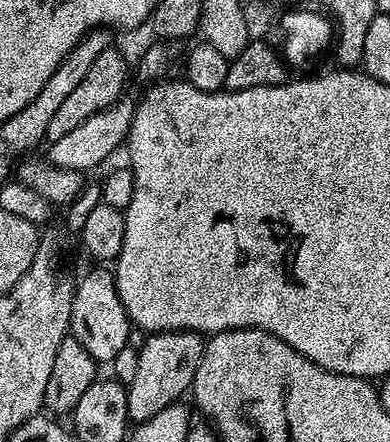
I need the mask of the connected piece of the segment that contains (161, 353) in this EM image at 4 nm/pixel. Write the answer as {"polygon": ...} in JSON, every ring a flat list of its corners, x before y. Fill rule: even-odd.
{"polygon":[[164,330,146,335,143,346,138,347,137,376,129,383,129,419,138,424,148,422,157,412,176,405,183,393,195,384,197,368,201,368,201,356,205,345,204,335,193,330]]}

